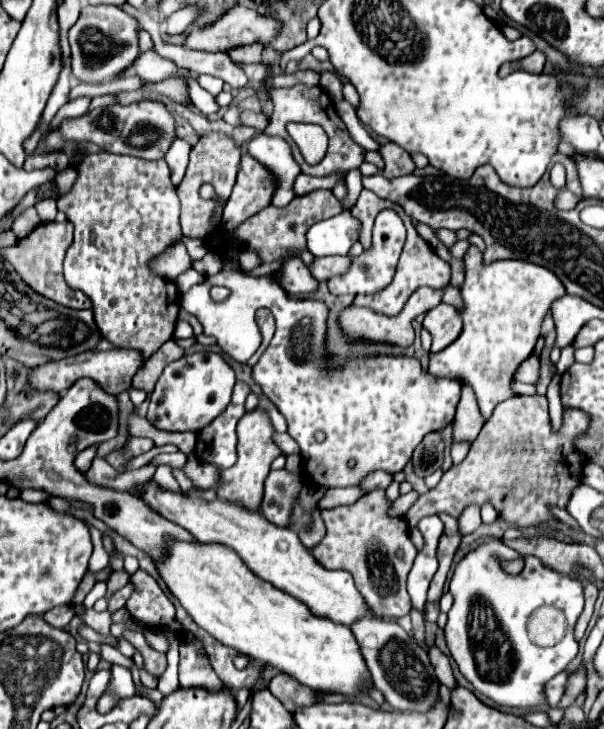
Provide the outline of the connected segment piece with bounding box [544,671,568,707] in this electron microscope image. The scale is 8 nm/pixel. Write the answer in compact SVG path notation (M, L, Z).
M564 671L564 673L558 673L556 677L552 677L552 681L548 681L548 685L546 685L544 691L546 691L546 697L548 697L548 705L550 707L556 707L558 701L562 699L566 679L568 679L568 673Z

